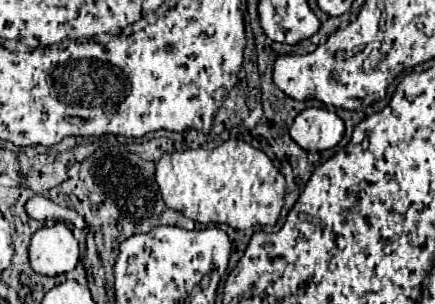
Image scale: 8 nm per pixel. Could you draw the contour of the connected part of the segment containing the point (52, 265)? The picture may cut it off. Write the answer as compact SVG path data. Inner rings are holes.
M64 223L44 225L30 239L30 265L40 275L62 275L78 263L78 241Z

